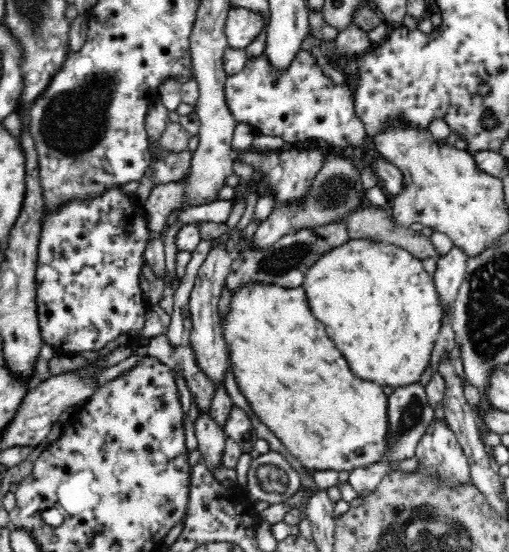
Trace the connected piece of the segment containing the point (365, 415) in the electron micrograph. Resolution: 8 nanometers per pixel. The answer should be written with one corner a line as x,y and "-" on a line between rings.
247,283
232,295
227,317
221,317
223,338
229,350
234,378
253,412
267,425
305,468
347,473
379,463
388,451
388,397
373,381
357,379
329,338
325,326
313,316
302,286
279,287

